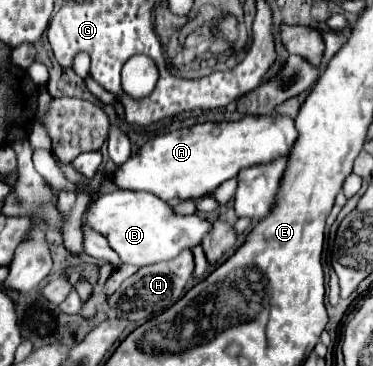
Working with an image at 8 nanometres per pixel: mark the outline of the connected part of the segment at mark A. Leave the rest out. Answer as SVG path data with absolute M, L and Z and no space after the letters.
M243 117L237 123L197 123L187 129L151 137L137 155L131 155L119 165L109 179L119 189L149 191L167 203L199 199L245 167L269 163L279 155L289 155L295 139L297 129L289 117Z

